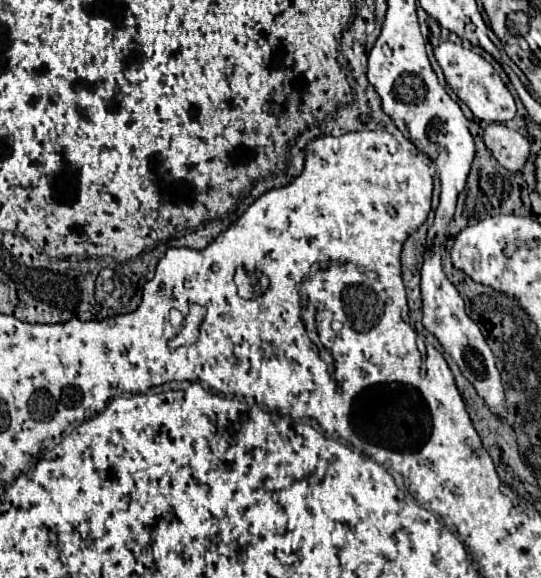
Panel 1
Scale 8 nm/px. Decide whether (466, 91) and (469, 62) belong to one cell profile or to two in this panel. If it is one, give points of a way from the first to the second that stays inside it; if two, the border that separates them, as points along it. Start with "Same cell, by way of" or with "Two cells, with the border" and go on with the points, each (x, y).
Same cell, by way of (466, 77)

